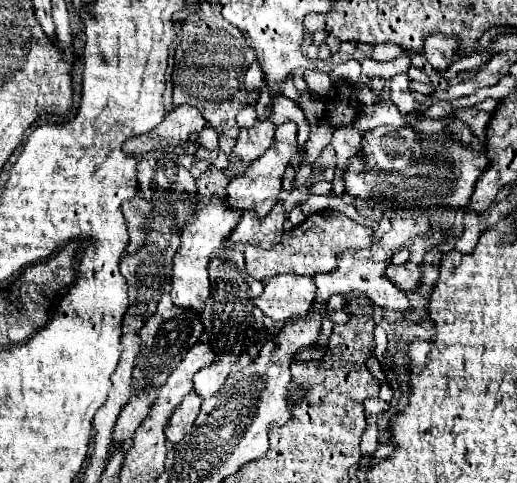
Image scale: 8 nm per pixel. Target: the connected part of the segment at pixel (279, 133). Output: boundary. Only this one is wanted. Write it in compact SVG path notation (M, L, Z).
M286 122L276 128L272 146L258 158L254 160L244 174L238 174L230 180L226 188L226 204L232 210L252 210L256 218L264 218L276 204L276 198L282 190L282 176L284 170L290 164L290 158L298 152L296 148L296 136L298 136L298 126L294 122Z

